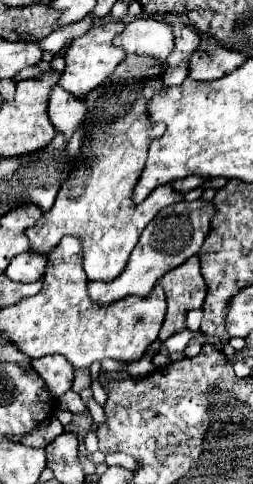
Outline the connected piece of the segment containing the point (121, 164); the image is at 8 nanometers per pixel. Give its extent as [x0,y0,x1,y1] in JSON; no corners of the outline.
[25,56,183,282]

